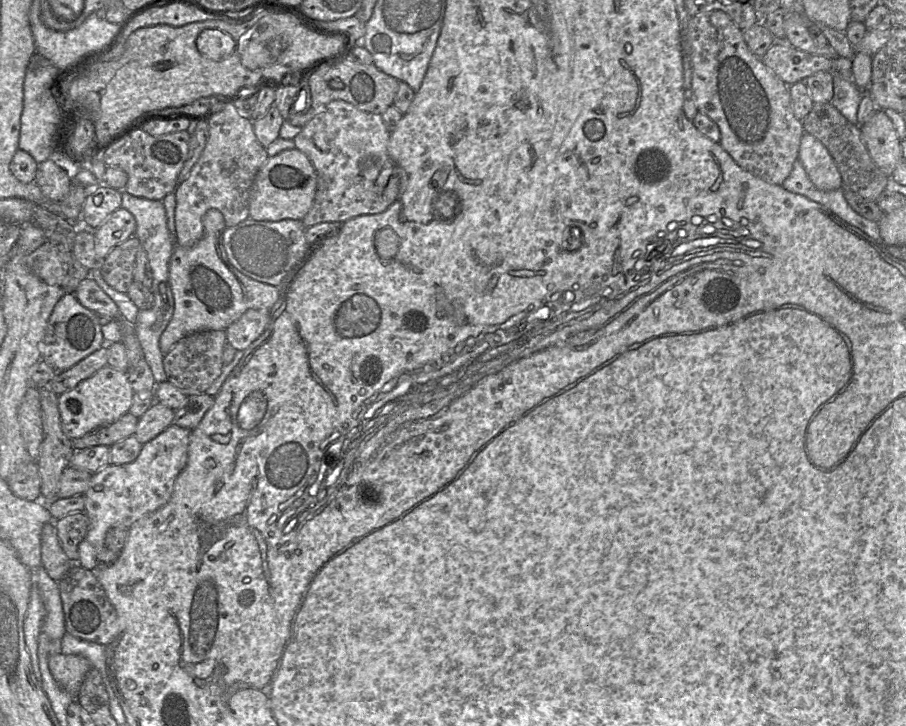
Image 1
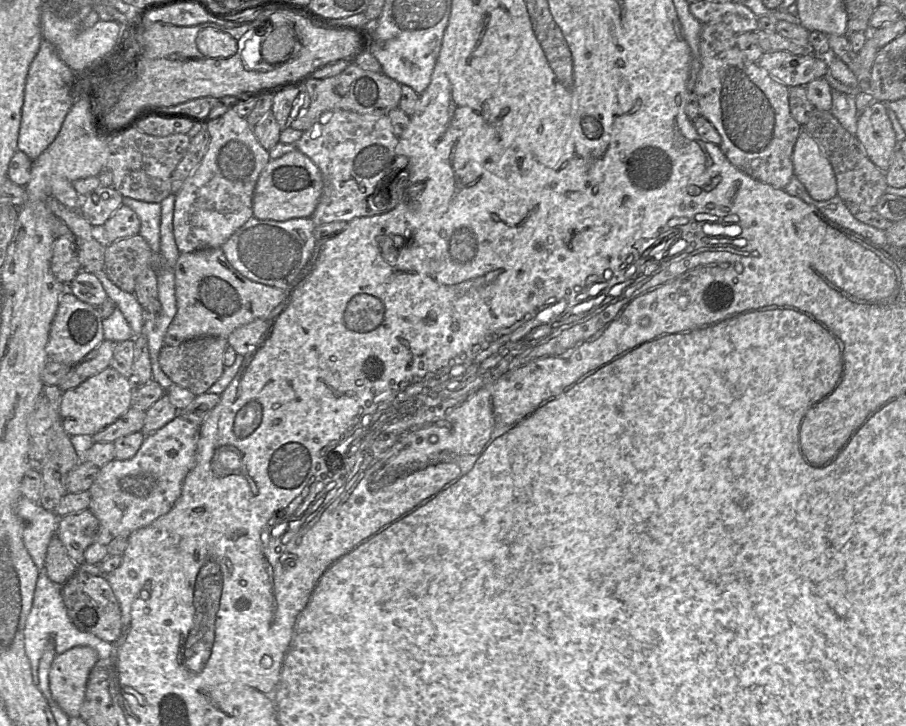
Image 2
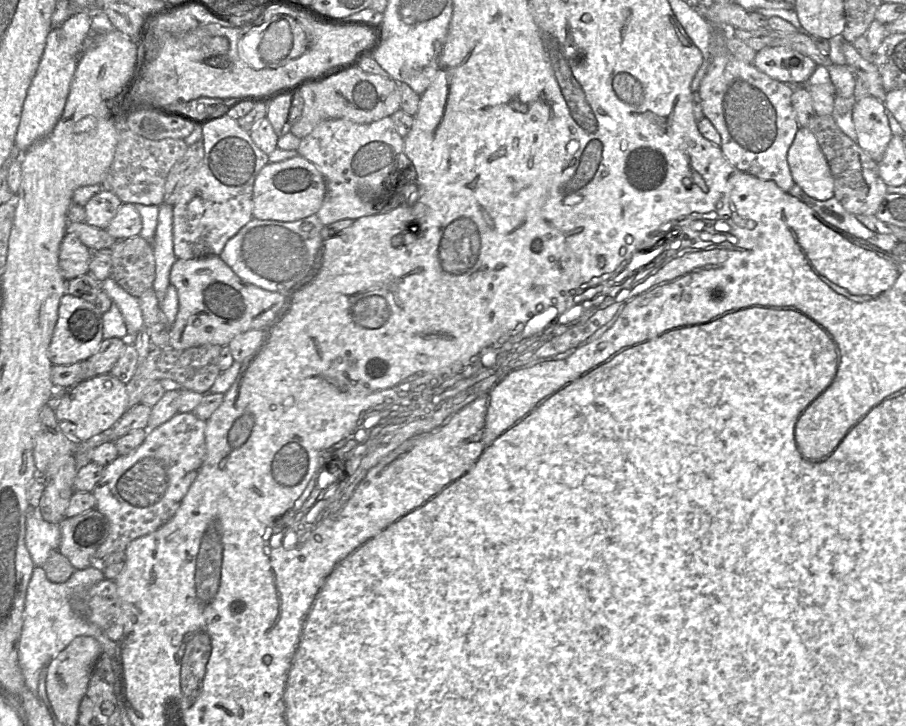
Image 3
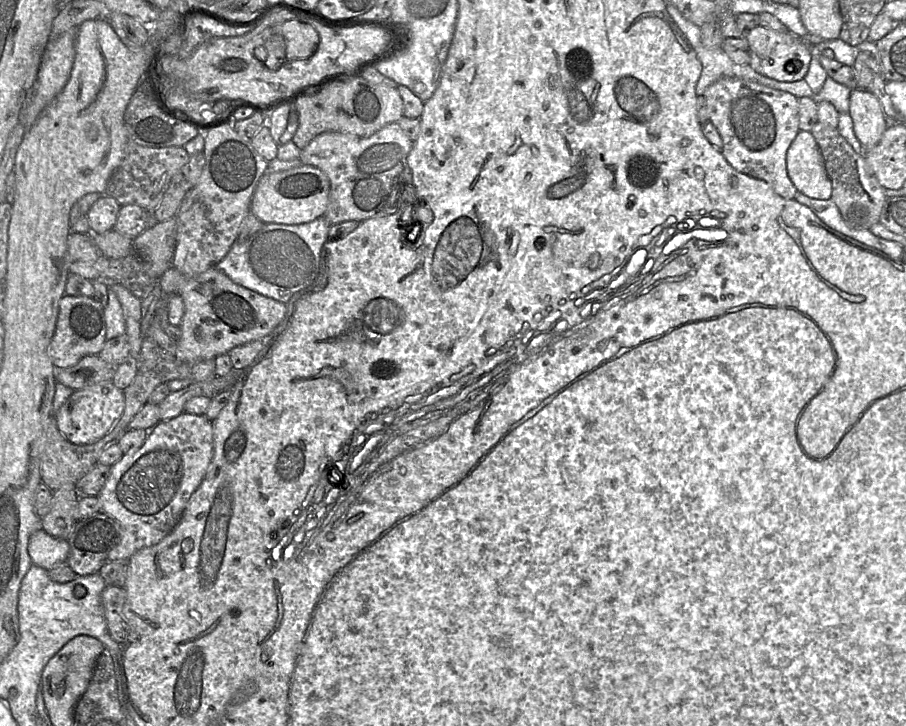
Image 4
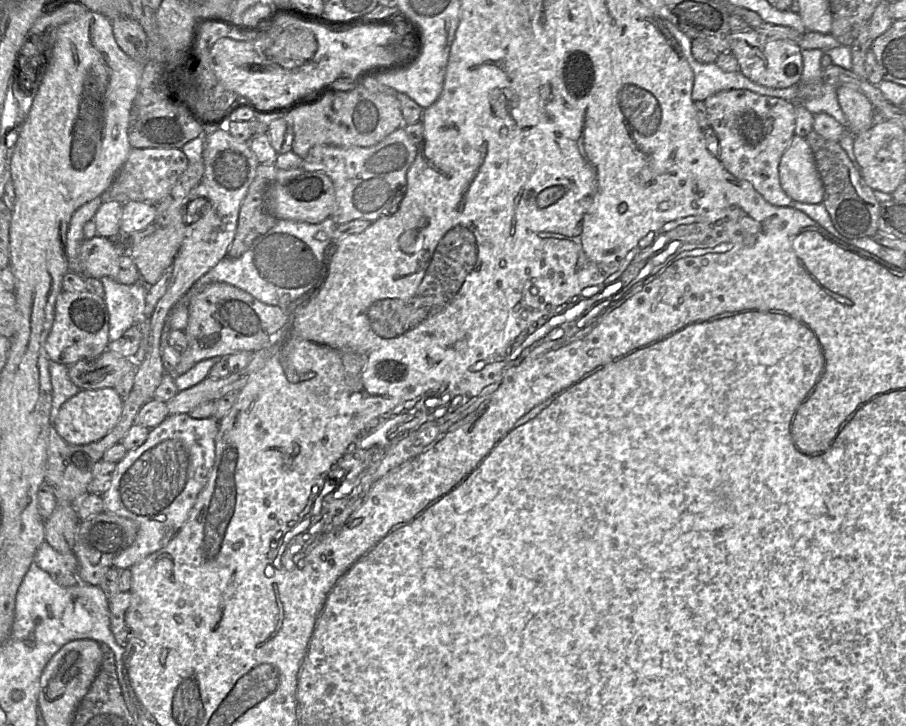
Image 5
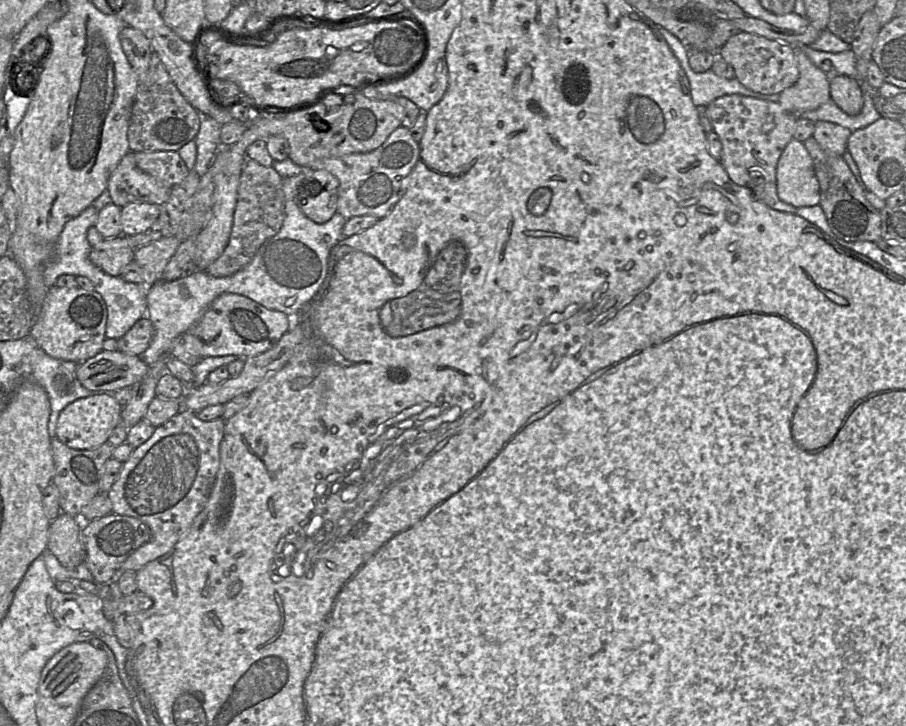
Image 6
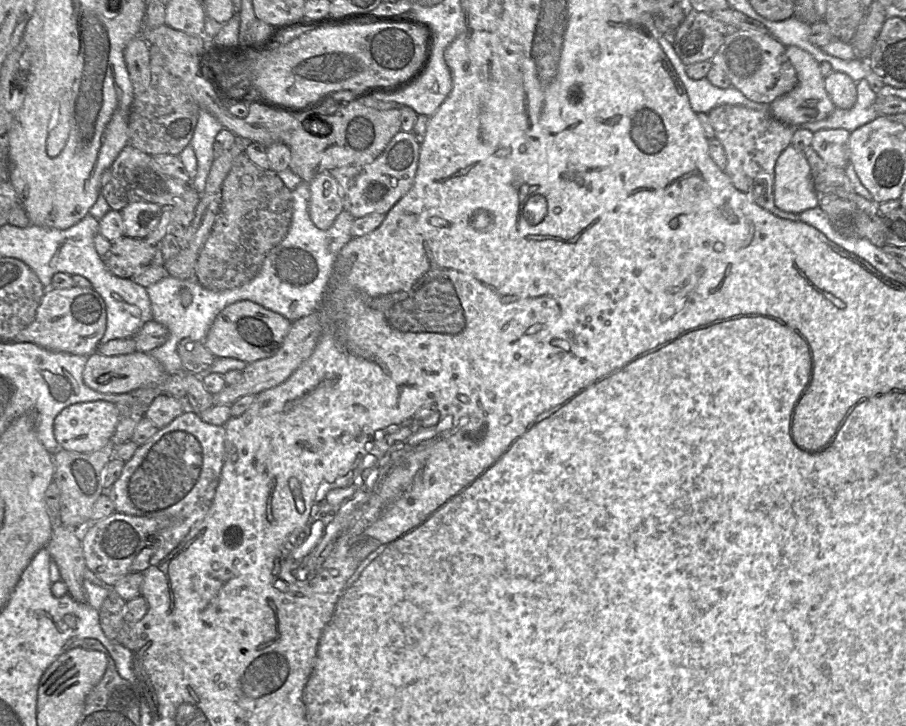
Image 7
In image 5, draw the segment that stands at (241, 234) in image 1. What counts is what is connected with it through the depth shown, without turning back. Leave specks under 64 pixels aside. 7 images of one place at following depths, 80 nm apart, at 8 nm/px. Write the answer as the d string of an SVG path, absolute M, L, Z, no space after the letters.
M327 218L319 224L278 220L267 233L257 238L249 250L237 259L225 256L204 274L190 289L197 290L211 283L235 286L257 300L287 309L296 299L313 289L323 276L326 248L334 242L337 224Z

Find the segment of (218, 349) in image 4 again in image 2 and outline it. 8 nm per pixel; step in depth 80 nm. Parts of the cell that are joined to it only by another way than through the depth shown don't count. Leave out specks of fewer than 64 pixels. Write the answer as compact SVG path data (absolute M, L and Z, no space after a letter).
M221 248L180 253L173 270L177 312L165 333L164 346L177 346L198 337L228 338L235 329L253 320L268 319L285 299L285 291L253 282L240 274L228 262Z

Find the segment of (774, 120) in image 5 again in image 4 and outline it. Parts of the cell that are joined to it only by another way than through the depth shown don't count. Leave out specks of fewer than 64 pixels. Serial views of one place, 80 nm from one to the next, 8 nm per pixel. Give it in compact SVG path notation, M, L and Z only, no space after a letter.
M723 77L707 87L705 97L709 121L722 140L721 153L738 172L767 182L784 199L794 199L797 189L790 180L786 167L786 153L799 132L798 98L757 82Z

